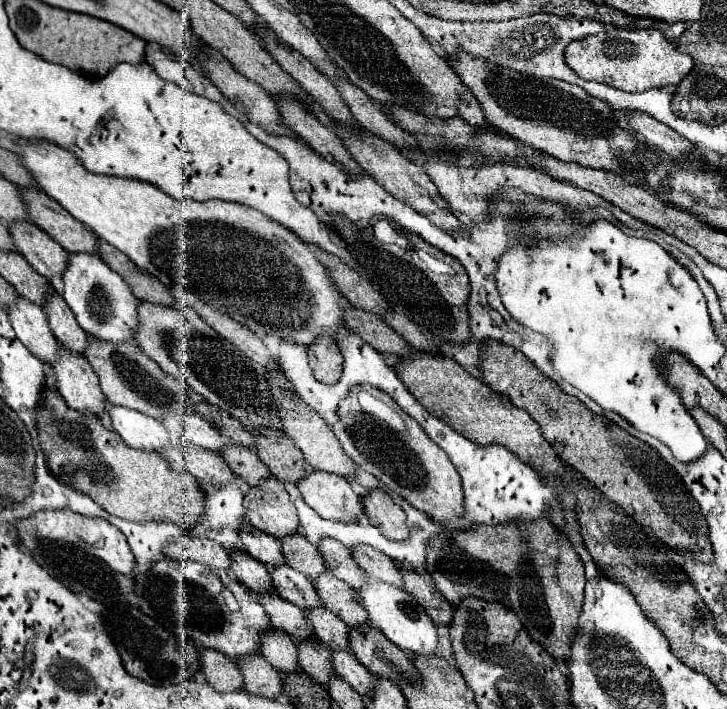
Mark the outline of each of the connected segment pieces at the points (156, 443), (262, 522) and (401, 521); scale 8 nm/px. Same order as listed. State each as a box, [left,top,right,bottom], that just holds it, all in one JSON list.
[[106,403,174,451],[244,475,298,539],[362,489,408,539]]

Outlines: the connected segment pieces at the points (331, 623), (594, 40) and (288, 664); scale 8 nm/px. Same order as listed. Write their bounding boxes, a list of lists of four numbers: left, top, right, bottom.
[[306,607,348,649],[566,27,694,91],[260,629,298,671]]

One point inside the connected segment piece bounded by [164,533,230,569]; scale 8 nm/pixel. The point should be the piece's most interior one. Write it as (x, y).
(200, 549)

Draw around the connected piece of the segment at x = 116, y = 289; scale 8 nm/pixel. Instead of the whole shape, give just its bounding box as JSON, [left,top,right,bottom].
[62,253,138,343]

